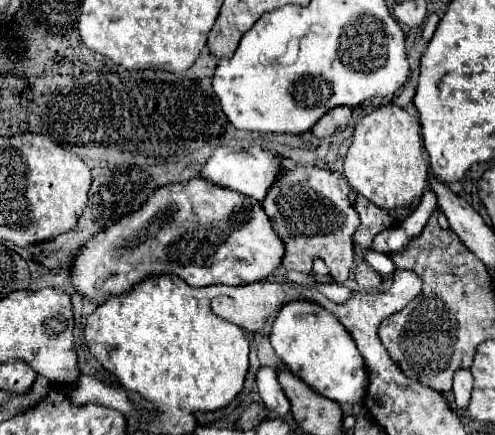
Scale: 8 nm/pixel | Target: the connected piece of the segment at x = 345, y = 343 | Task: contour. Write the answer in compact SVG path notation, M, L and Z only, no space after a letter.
M293 301L281 307L271 327L271 345L283 363L303 379L313 391L337 403L363 401L369 385L369 375L357 345L337 317L313 301Z

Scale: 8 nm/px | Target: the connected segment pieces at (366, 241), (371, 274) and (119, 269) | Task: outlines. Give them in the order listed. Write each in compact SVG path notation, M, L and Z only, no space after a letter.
M357 195L353 209L359 213L361 225L357 227L357 231L353 233L353 243L361 245L361 247L371 247L373 237L383 231L385 227L393 225L395 219L391 215L387 215L385 211L381 211L379 207L375 207L371 201L367 201L363 195Z
M359 263L355 267L355 281L359 287L371 291L371 289L377 289L381 285L381 275L377 275L367 263Z
M195 177L189 183L159 187L139 211L123 215L99 235L89 237L69 273L81 297L105 303L111 295L129 293L151 275L175 275L191 287L261 281L281 265L283 251L259 201Z

